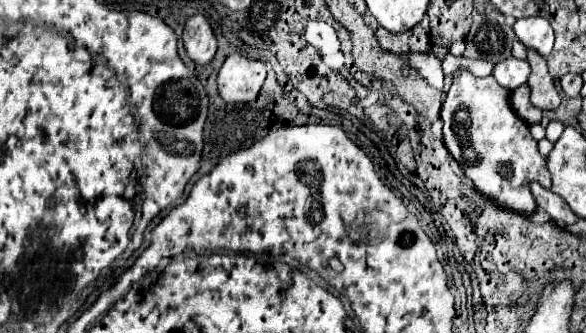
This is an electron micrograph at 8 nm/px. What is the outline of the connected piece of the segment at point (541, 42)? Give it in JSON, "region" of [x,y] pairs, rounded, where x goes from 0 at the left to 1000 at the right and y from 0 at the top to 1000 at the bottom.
{"region":[[[889,51],[875,75],[882,117],[899,141],[913,147],[920,165],[933,171],[944,147],[944,87],[927,51]]]}

